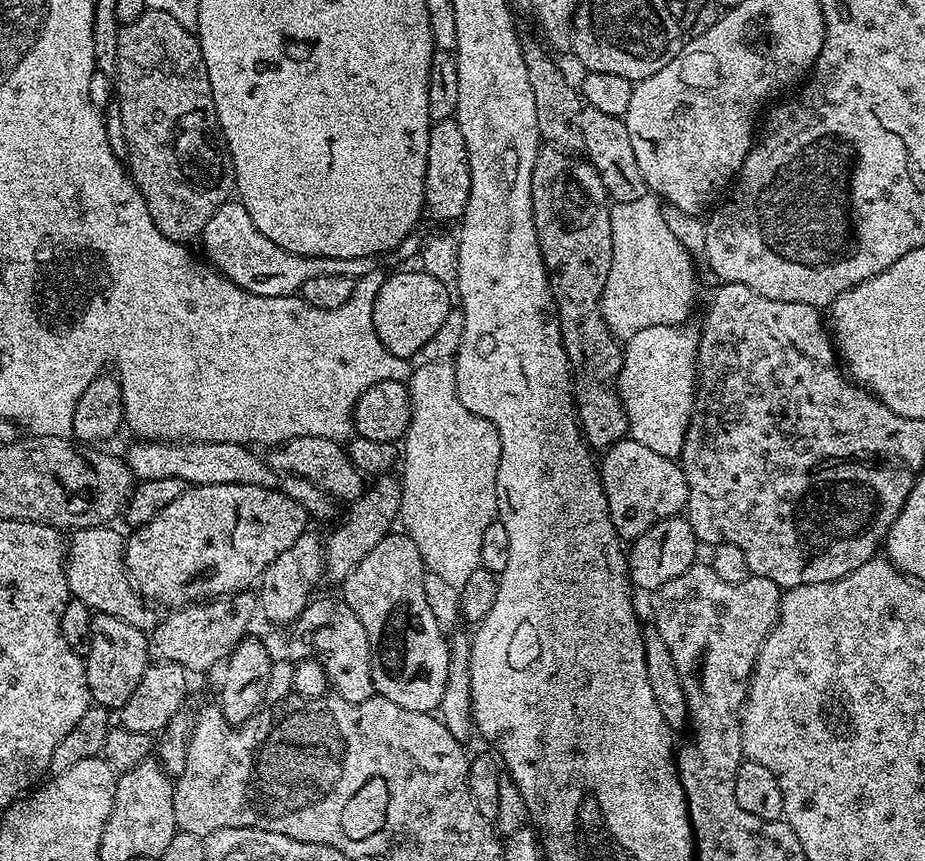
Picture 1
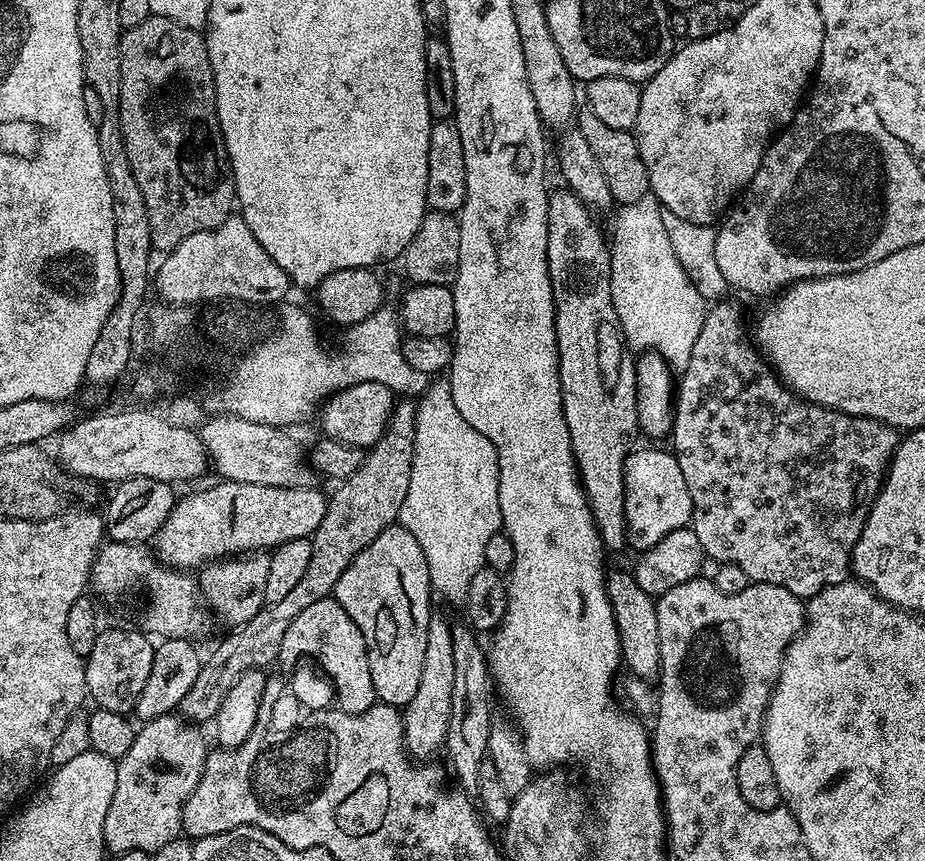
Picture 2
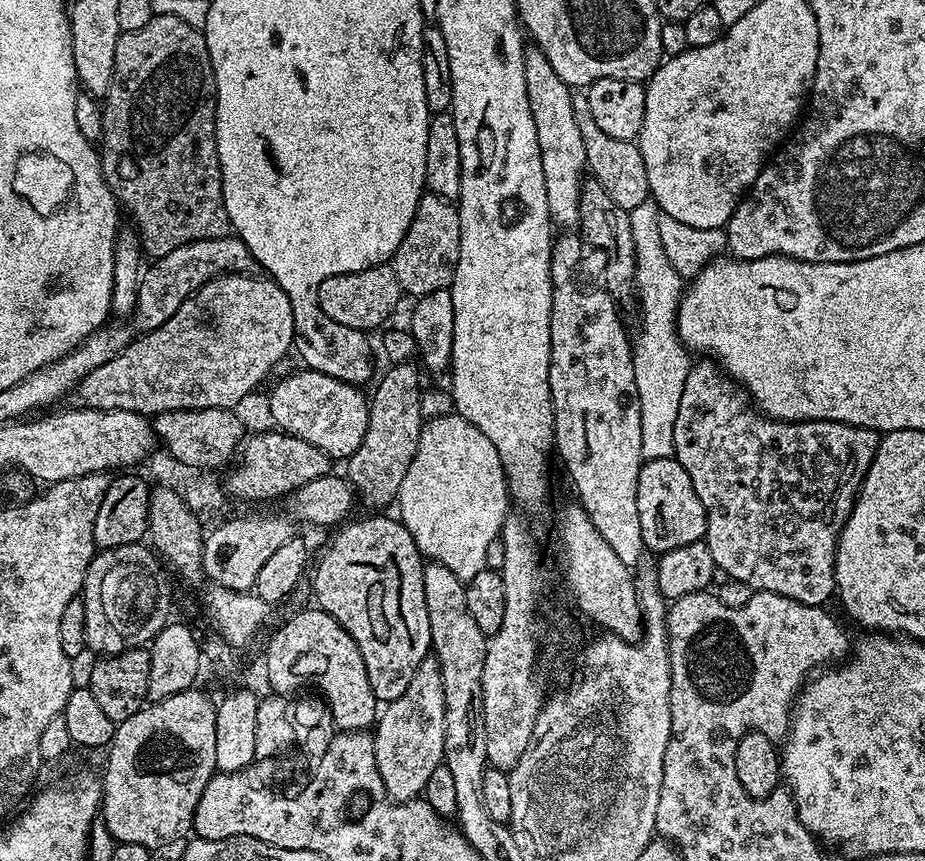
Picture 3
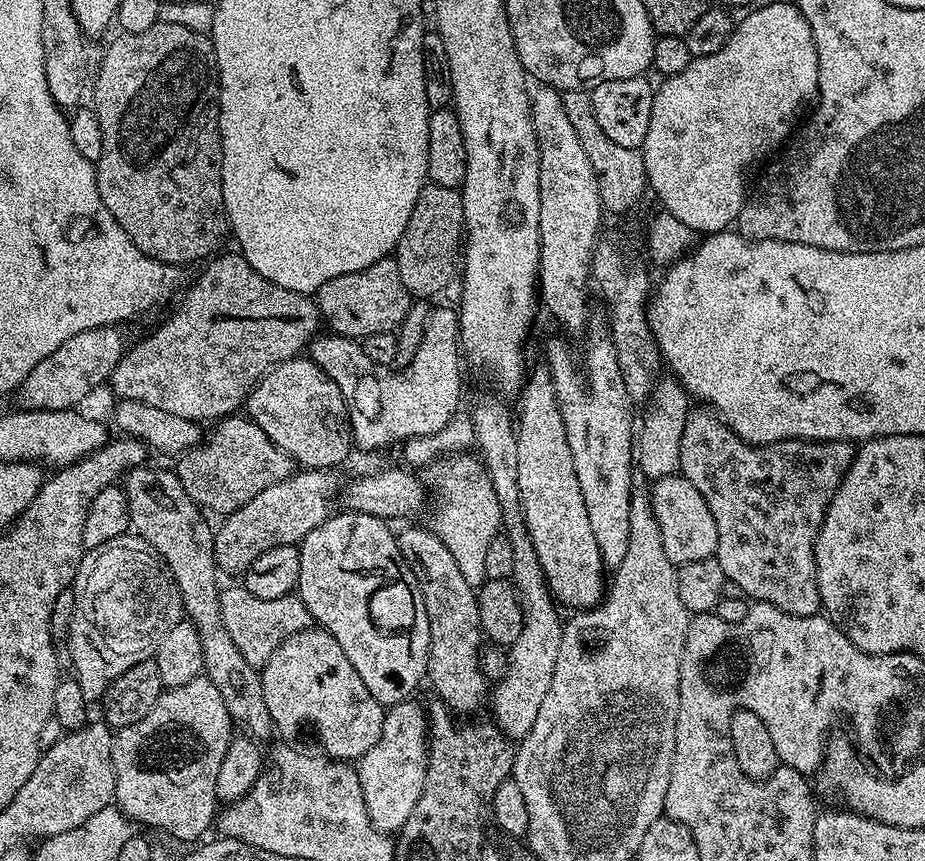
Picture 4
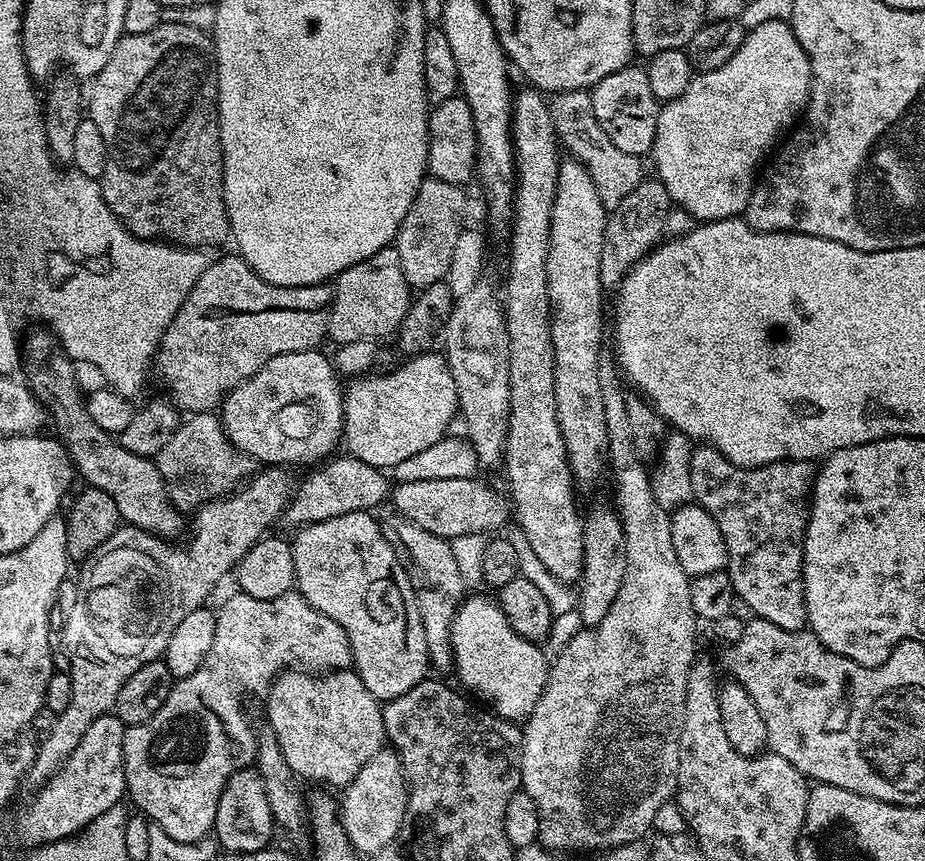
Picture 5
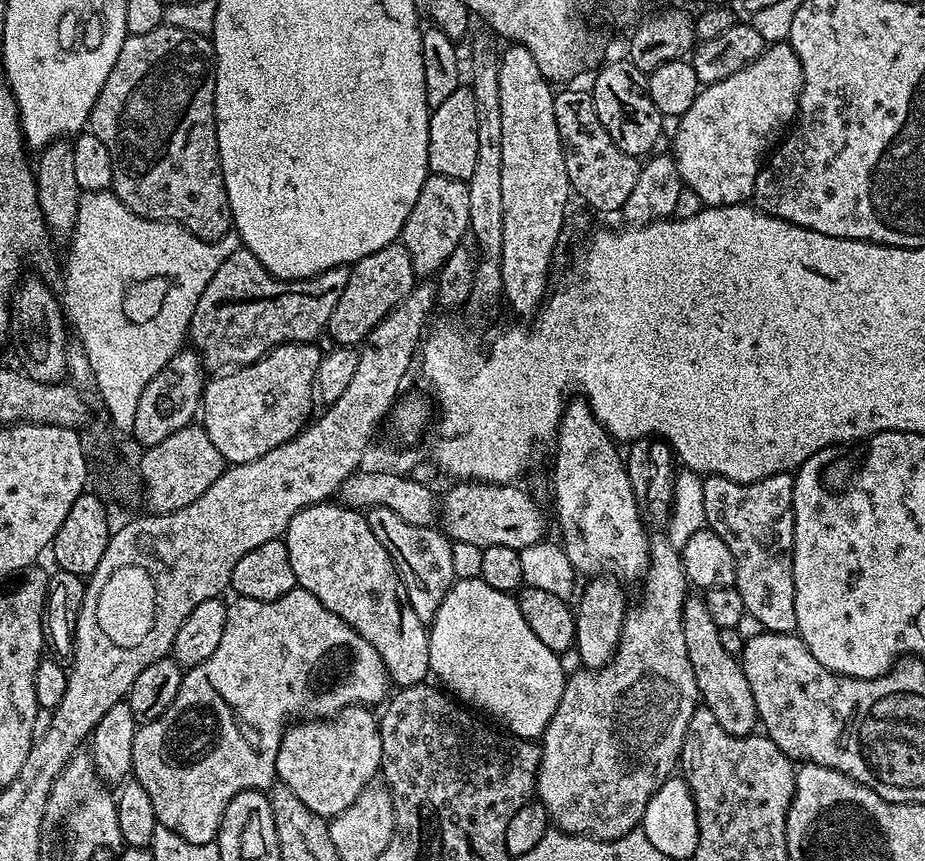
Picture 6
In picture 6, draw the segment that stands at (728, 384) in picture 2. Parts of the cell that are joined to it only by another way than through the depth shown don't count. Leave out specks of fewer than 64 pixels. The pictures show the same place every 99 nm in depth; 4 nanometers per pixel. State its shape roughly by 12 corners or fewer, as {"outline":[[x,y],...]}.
{"outline":[[705,475],[763,631],[795,633],[793,477]]}

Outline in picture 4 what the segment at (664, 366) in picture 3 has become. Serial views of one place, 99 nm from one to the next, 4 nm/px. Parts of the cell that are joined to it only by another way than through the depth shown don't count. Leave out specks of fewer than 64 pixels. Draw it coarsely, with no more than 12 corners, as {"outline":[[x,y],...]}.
{"outline":[[657,379],[634,456],[652,482],[680,472],[690,397]]}

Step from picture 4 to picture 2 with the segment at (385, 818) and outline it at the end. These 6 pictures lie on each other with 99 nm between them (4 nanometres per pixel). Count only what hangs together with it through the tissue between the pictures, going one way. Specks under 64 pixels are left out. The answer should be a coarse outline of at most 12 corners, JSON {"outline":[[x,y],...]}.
{"outline":[[428,620],[417,693],[403,705],[412,758],[444,748],[454,702],[451,623]]}

